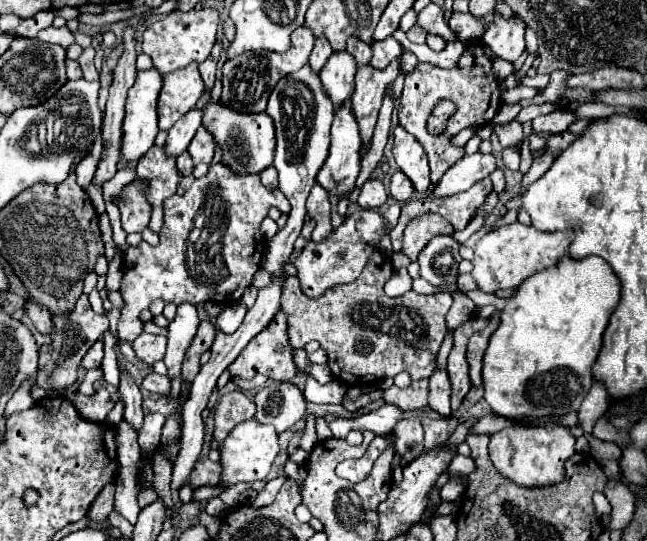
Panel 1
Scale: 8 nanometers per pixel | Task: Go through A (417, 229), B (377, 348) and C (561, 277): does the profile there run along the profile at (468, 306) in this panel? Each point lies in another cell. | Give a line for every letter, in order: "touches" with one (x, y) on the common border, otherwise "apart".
A: apart
B: touches (447, 313)
C: touches (471, 299)

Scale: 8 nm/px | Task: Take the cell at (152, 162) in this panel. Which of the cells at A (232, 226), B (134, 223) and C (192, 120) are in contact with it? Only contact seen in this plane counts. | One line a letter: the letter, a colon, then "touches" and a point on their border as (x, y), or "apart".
A: touches (162, 207)
B: touches (146, 197)
C: touches (167, 154)

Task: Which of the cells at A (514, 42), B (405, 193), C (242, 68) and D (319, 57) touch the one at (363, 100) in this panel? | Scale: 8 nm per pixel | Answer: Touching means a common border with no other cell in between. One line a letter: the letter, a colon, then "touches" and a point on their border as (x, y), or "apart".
A: apart
B: apart
C: apart
D: apart

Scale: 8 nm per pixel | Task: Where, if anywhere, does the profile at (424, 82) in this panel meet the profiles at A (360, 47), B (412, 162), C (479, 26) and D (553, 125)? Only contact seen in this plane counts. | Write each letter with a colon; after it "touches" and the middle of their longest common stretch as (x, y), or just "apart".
A: apart
B: touches (417, 140)
C: touches (474, 43)
D: apart

